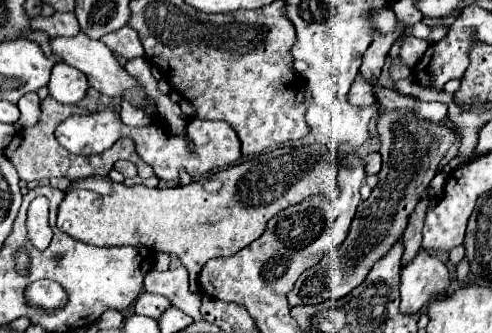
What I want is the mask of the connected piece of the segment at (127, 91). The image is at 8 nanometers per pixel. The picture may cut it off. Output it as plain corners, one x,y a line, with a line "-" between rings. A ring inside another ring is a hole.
78,33
74,37
50,37
50,49
54,55
58,55
66,65
82,71
86,77
88,77
88,83
102,91
104,95
112,95
112,97
122,97
122,99
130,99
136,107
152,113
154,109
148,109
146,107
146,93
144,89
124,71
124,67
120,67
118,59
114,57
114,53
102,43
102,41
96,41
96,39
90,39
86,33

